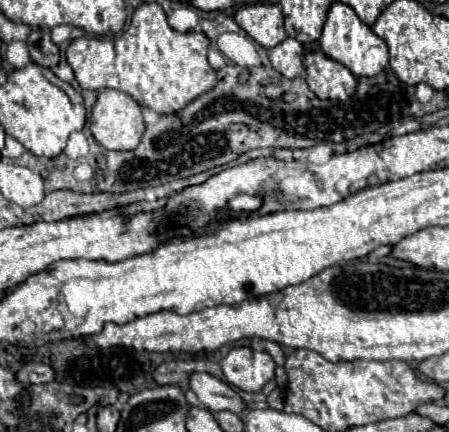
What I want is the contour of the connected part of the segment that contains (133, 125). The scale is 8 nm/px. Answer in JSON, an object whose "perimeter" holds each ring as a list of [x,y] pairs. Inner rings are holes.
{"perimeter":[[[117,89],[99,91],[97,103],[93,105],[93,113],[91,113],[91,133],[101,147],[113,151],[133,151],[139,145],[143,131],[145,131],[145,123],[141,117],[141,107],[131,95]]]}

